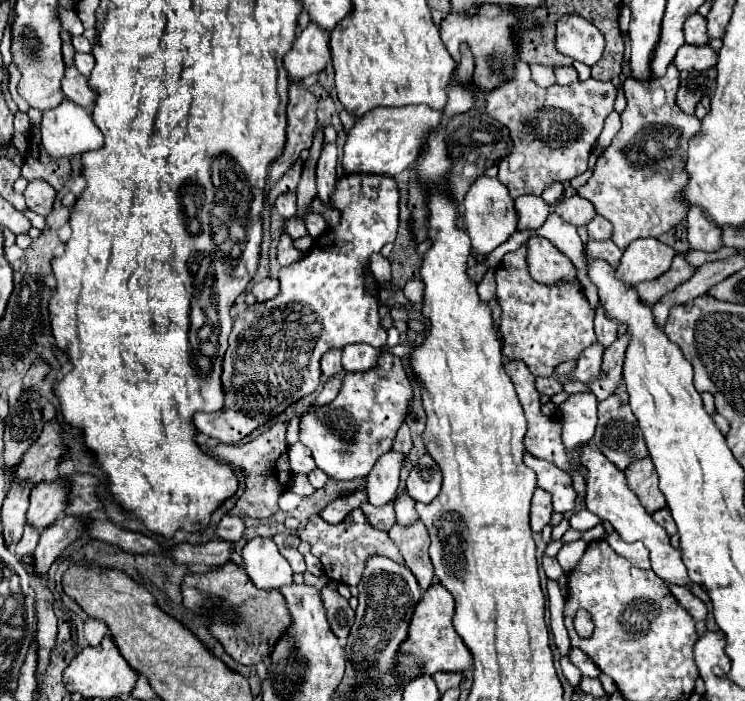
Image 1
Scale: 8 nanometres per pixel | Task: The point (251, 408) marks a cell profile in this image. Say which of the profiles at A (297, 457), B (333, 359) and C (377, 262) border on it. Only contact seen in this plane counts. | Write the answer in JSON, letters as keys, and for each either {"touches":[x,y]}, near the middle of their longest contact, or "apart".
{"A":"apart","B":{"touches":[324,355]},"C":{"touches":[368,261]}}

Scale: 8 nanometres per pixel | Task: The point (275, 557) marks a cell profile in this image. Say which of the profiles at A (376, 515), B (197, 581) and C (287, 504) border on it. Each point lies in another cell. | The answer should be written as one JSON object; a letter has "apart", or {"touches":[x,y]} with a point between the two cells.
{"A":"apart","B":{"touches":[254,583]},"C":"apart"}

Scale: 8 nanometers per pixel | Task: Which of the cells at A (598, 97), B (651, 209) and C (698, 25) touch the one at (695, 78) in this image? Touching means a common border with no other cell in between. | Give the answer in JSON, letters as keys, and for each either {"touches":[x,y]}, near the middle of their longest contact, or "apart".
{"A":"apart","B":{"touches":[677,104]},"C":"apart"}

